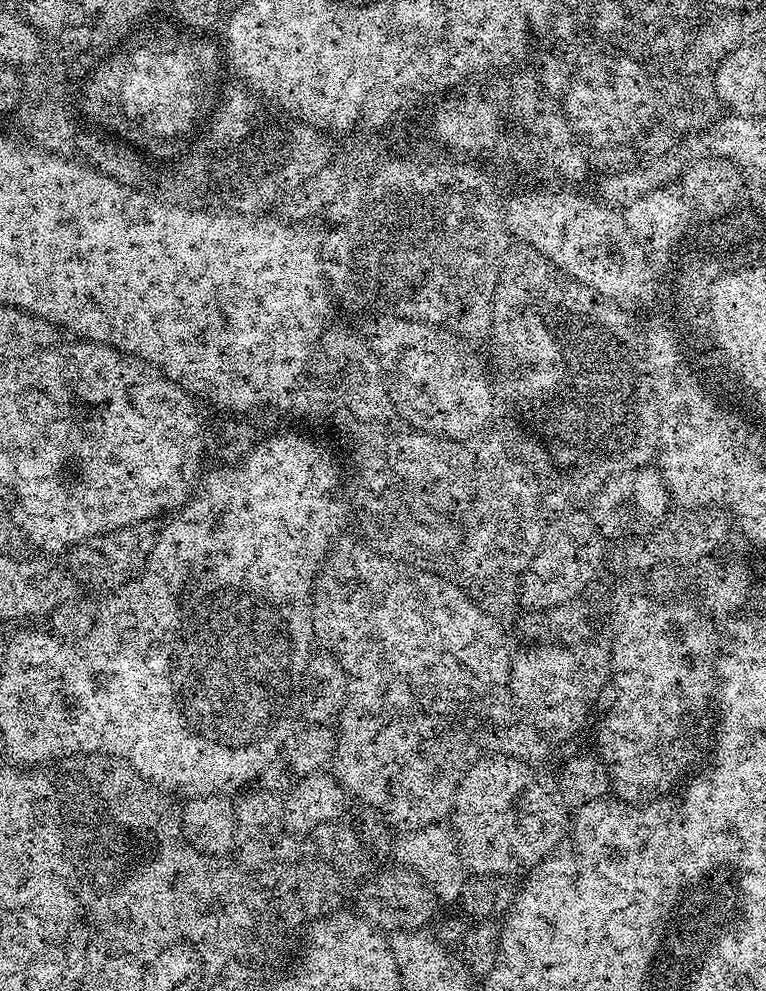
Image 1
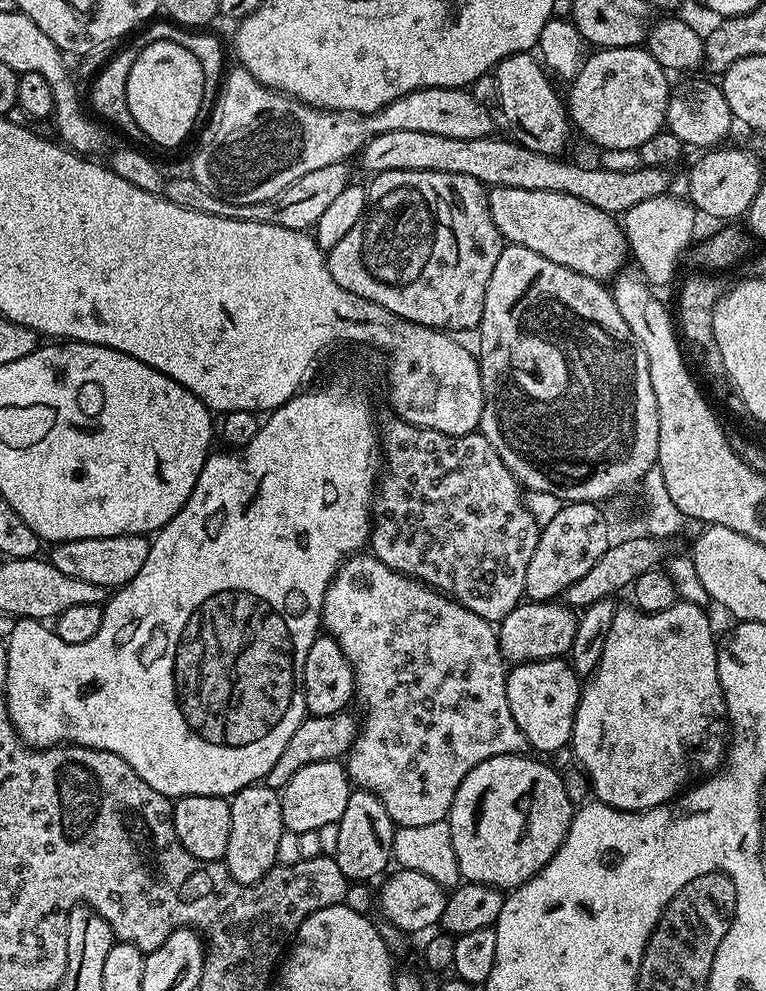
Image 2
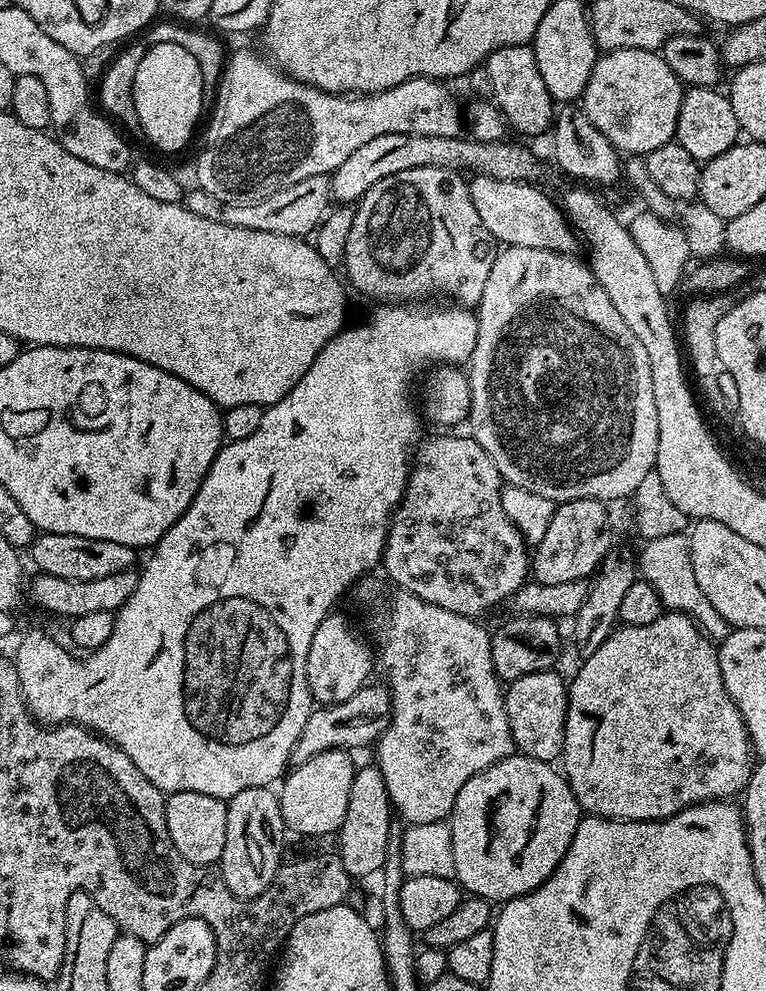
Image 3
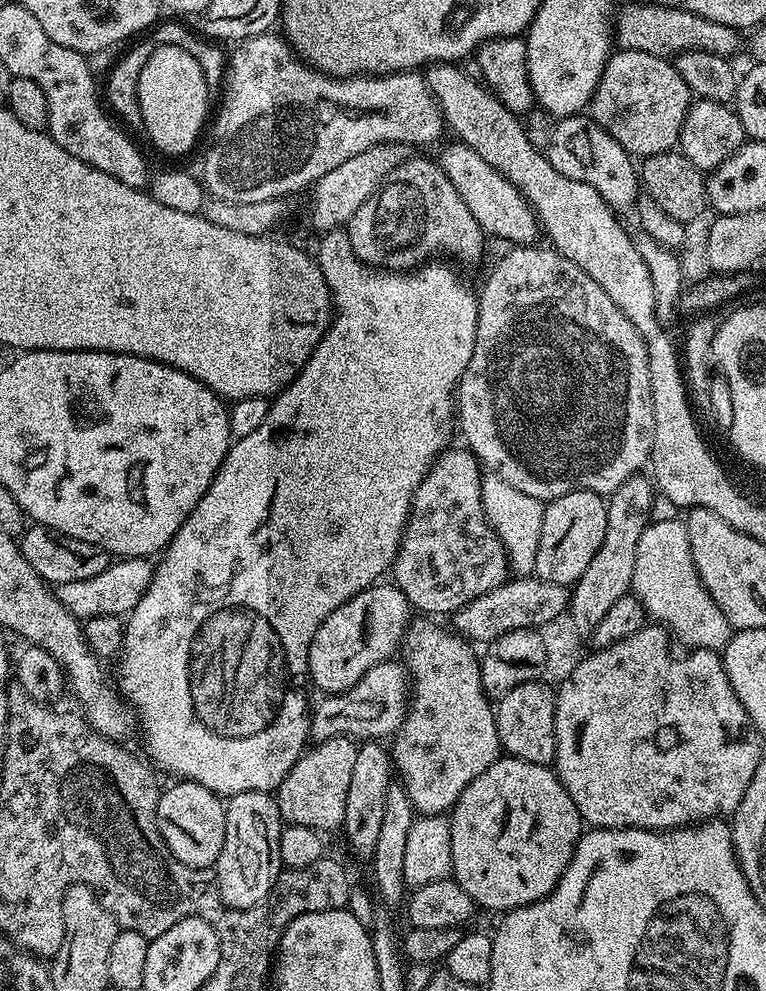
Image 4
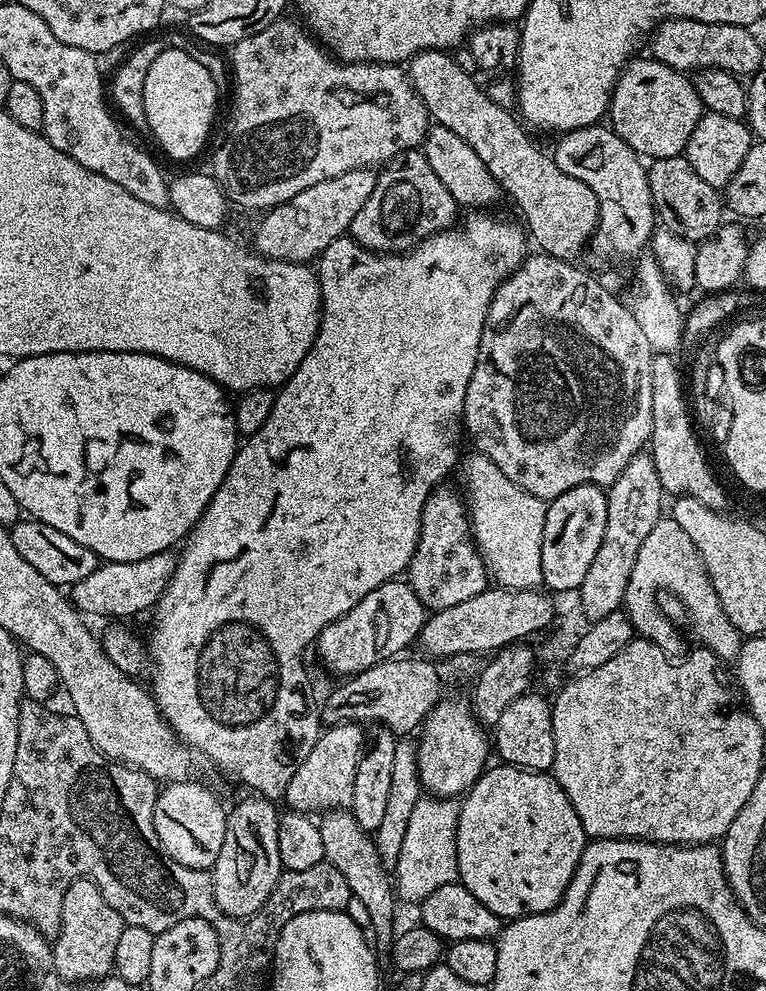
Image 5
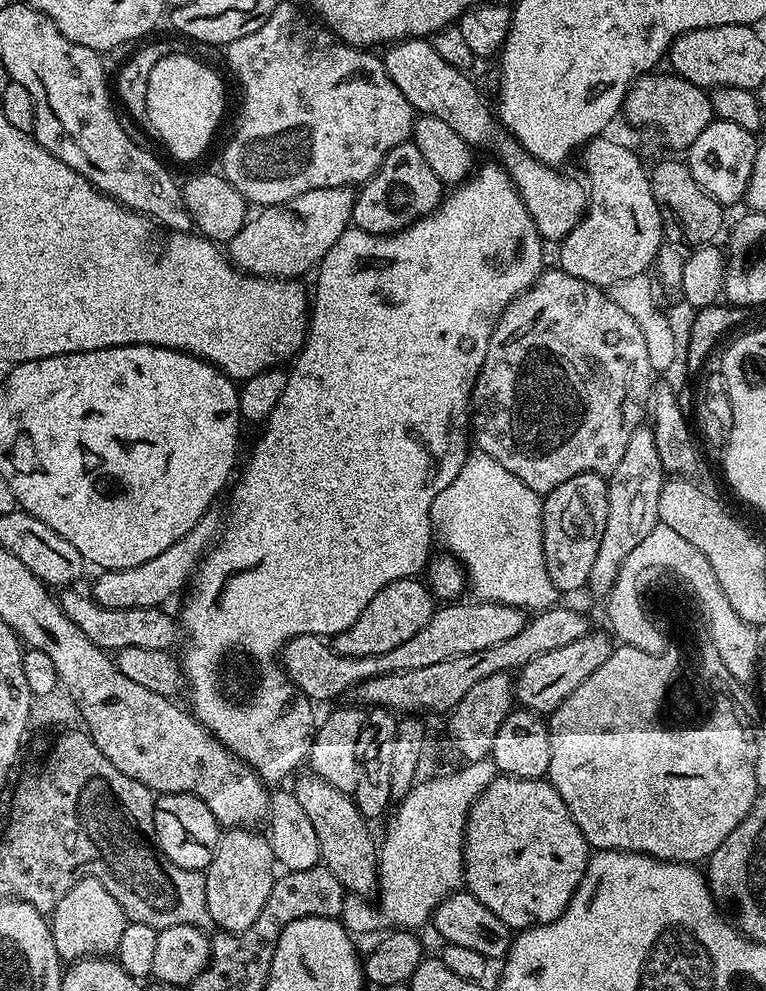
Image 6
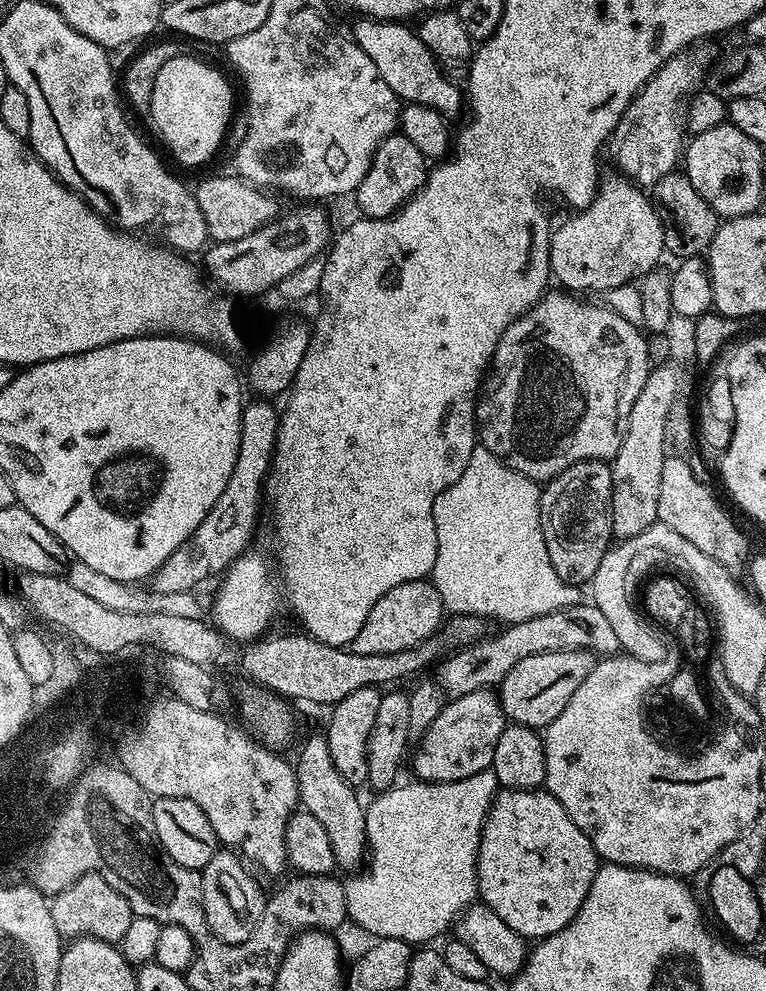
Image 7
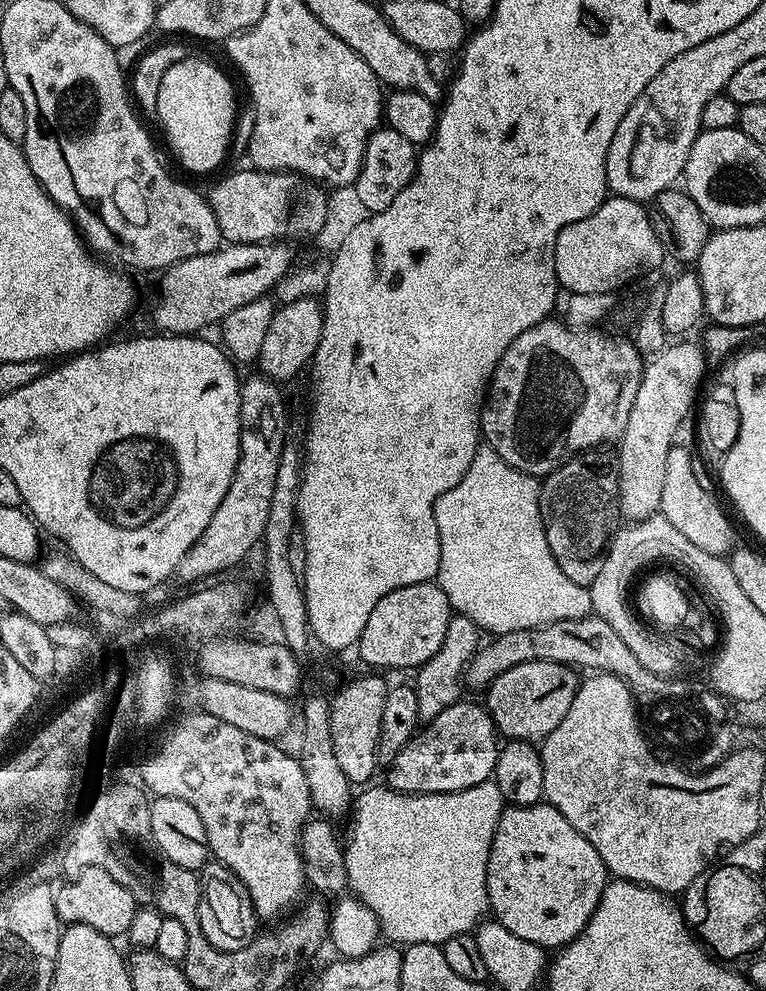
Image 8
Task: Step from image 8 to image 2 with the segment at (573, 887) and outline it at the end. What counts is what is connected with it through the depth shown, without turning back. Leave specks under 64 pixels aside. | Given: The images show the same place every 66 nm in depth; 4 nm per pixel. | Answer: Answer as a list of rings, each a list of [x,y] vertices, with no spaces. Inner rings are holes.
[[[528,754],[495,756],[486,758],[486,762],[478,762],[478,766],[462,778],[462,786],[458,786],[458,794],[454,794],[454,802],[448,811],[450,842],[454,842],[461,877],[470,884],[485,884],[501,890],[524,884],[554,858],[570,830],[573,811],[574,803],[568,797],[568,788],[550,765],[531,760]]]

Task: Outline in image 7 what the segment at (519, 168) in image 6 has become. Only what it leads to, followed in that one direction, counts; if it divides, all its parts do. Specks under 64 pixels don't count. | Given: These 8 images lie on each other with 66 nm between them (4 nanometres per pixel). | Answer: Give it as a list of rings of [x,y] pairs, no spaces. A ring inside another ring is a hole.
[[[367,18],[357,19],[357,24],[350,31],[350,39],[370,57],[370,62],[378,66],[378,74],[394,90],[394,94],[404,104],[425,104],[434,110],[438,110],[445,118],[456,116],[466,104],[466,96],[460,88],[444,76],[441,65],[430,50],[420,40],[415,31],[408,29],[409,25],[404,22],[393,22],[391,20],[369,20]]]

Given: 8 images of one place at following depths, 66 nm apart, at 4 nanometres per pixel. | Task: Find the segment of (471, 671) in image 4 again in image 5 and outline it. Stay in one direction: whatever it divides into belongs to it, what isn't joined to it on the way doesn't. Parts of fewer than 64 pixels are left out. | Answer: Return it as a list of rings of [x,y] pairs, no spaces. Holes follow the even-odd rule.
[[[445,698],[432,707],[424,723],[418,729],[418,751],[416,761],[420,767],[420,787],[425,793],[441,798],[456,798],[471,788],[473,782],[486,770],[490,756],[490,736],[486,733],[485,725],[472,715],[472,709],[460,700]]]

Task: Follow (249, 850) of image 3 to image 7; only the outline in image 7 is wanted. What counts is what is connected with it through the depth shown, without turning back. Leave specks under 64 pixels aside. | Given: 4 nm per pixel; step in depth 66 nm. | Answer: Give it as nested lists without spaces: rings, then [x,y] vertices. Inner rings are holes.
[[[217,850],[214,858],[202,870],[204,891],[204,919],[208,929],[222,942],[241,944],[250,938],[254,926],[264,917],[266,892],[251,876],[249,865],[235,851]]]

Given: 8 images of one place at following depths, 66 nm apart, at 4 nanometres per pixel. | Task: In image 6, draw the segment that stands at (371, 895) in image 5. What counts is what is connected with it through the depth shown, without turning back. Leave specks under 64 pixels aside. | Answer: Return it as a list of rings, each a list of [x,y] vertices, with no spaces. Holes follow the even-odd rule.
[[[307,775],[295,777],[297,780],[294,793],[299,805],[306,810],[306,815],[310,818],[315,833],[318,834],[318,846],[323,867],[328,868],[330,874],[334,874],[334,878],[338,878],[338,882],[342,882],[345,893],[365,898],[371,897],[371,892],[373,895],[377,891],[380,882],[380,849],[377,837],[372,837],[372,832],[368,829],[371,828],[369,821],[365,820],[364,815],[358,810],[355,799],[349,793],[330,786],[330,782],[326,782],[321,776]]]

